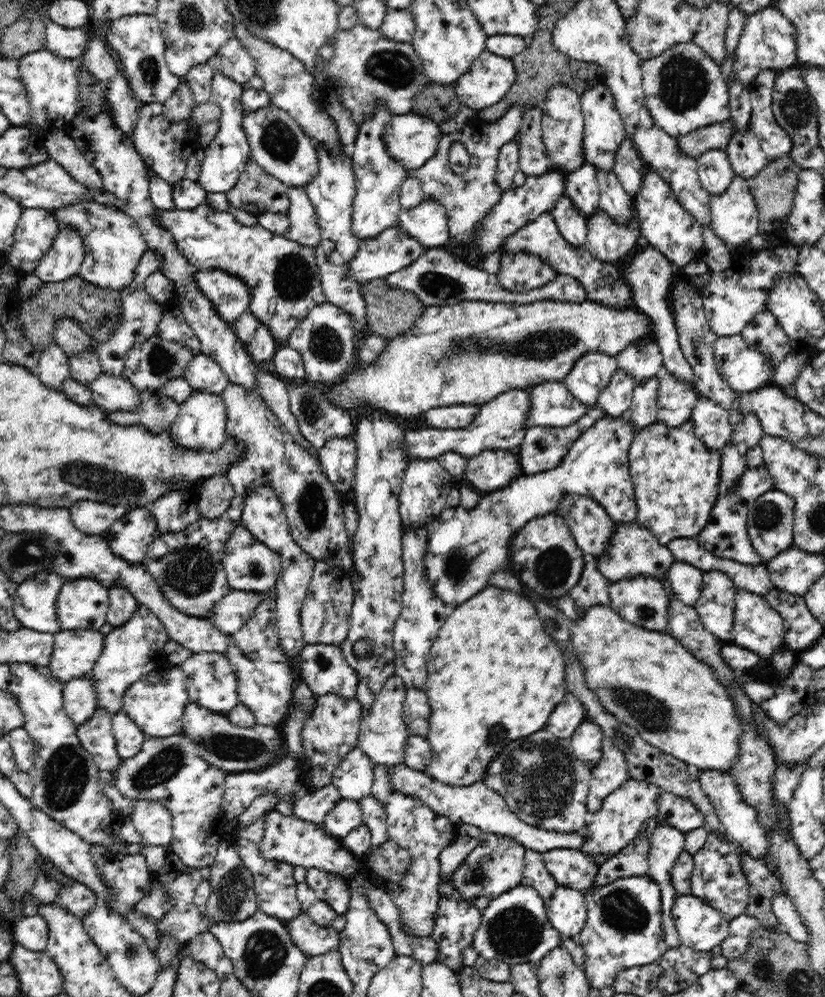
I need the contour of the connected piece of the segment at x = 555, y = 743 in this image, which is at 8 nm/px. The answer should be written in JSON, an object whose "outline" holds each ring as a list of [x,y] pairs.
{"outline":[[[545,728],[513,740],[489,762],[483,783],[507,802],[526,824],[542,830],[572,833],[584,828],[590,815],[586,808],[591,769],[576,758],[570,739],[558,738]]]}

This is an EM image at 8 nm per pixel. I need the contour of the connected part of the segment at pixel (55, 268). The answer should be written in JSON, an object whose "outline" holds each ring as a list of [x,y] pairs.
{"outline":[[[60,226],[50,250],[38,262],[34,274],[47,285],[66,282],[80,270],[84,243],[74,227]]]}

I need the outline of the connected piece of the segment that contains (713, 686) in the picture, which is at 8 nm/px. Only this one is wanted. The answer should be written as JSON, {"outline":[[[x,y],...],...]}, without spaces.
{"outline":[[[590,606],[571,622],[571,641],[582,663],[586,685],[598,695],[608,713],[635,728],[641,737],[662,752],[683,760],[695,771],[730,770],[738,756],[742,722],[736,713],[734,699],[726,686],[714,676],[712,667],[692,655],[667,632],[646,630],[623,619],[612,607]]]}

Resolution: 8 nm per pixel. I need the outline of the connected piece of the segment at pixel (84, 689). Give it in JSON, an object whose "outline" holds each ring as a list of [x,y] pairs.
{"outline":[[[89,674],[64,683],[63,707],[74,724],[81,725],[92,718],[98,707],[98,695]]]}

